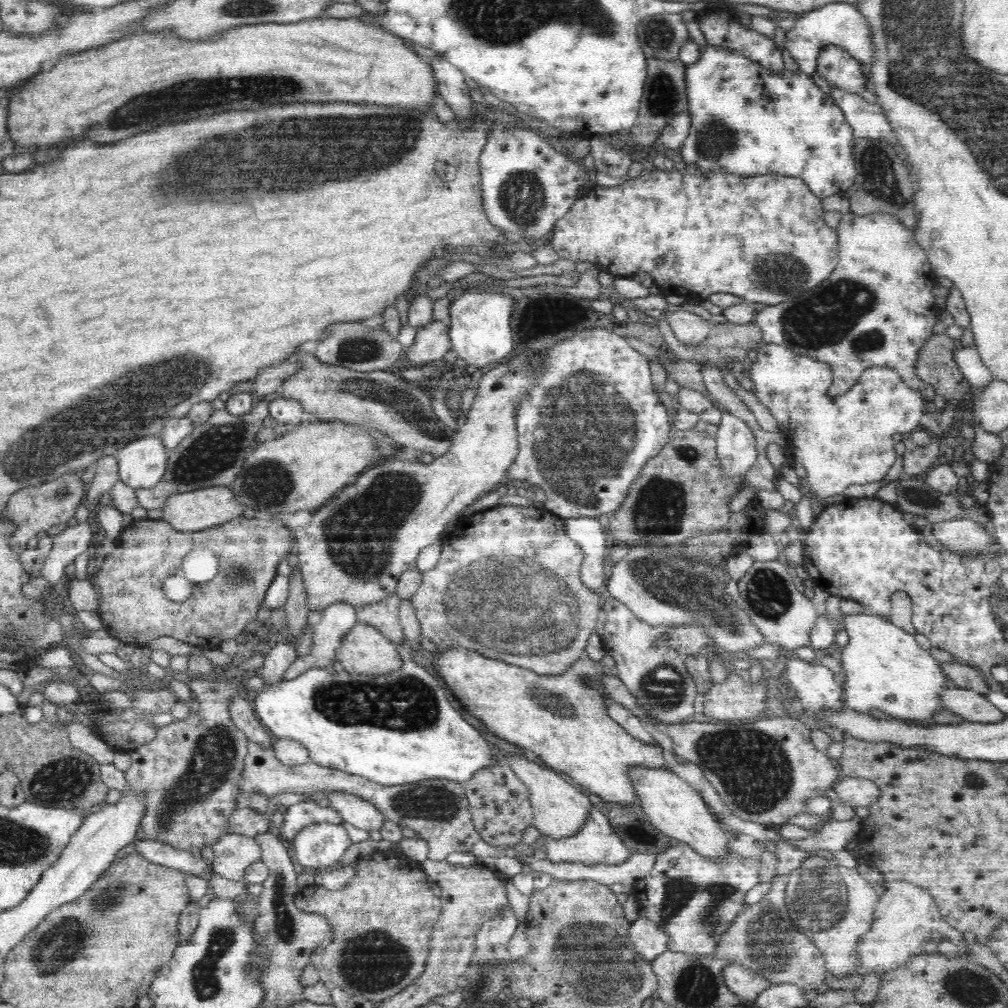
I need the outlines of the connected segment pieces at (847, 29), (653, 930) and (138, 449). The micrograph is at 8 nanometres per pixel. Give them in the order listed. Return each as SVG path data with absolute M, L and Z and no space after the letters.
M832 3L818 10L798 13L801 13L801 16L798 16L794 27L786 32L785 48L806 75L812 77L816 72L819 52L829 44L848 51L858 62L872 66L875 59L873 58L872 29L869 28L868 20L862 16L856 6L850 3Z
M640 916L629 926L628 937L638 954L641 954L647 961L654 960L666 952L668 937L664 929L654 921Z
M159 433L130 441L115 452L120 481L133 489L156 486L165 475L169 454Z

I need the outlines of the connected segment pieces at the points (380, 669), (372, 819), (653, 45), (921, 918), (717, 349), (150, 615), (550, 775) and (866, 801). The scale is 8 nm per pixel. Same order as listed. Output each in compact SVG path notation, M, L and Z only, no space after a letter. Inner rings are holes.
M357 622L344 636L336 659L346 672L355 676L375 676L376 679L402 668L397 647L376 628Z
M330 791L326 794L328 806L332 807L343 820L369 832L379 830L386 817L371 802L356 795L342 791Z
M662 13L644 19L637 28L641 49L647 58L680 58L680 47L690 36L680 14Z
M904 881L885 884L885 891L873 910L873 926L857 944L857 956L861 961L858 973L883 975L888 970L908 964L914 956L923 953L923 946L930 941L932 932L940 932L956 945L963 946L962 933L943 919L928 889Z
M663 316L657 319L656 333L663 336L667 348L672 350L674 355L678 356L678 359L682 361L694 361L698 362L698 364L710 363L710 366L726 366L726 364L732 364L732 360L742 360L744 356L747 356L748 350L751 349L752 342L750 342L750 338L758 343L762 342L763 338L763 332L755 322L746 324L726 322L713 324L710 334L700 344L686 345L676 338L676 335L672 332Z
M240 516L217 527L196 532L180 532L163 519L144 518L134 521L132 525L133 527L126 526L116 538L114 552L99 561L93 585L99 593L100 605L97 613L102 618L104 629L113 638L134 648L148 645L154 638L167 636L182 641L182 644L202 646L202 650L214 649L224 640L235 640L236 636L243 636L246 625L254 624L258 620L258 611L262 608L266 591L276 578L276 566L280 560L294 554L295 531L278 519L249 519ZM186 540L194 540L194 544L202 544L202 547L214 552L218 557L219 570L212 580L193 584L192 596L188 600L173 602L166 597L163 584L167 577L182 574L182 568L172 570L174 566L170 564L168 570L168 554L170 558L182 558L182 546L186 544Z
M510 754L506 755L506 760L516 776L529 788L534 826L543 835L548 835L552 839L576 835L592 814L592 808L595 808L587 797L587 791L563 774L550 767L541 767L524 756Z
M843 777L840 783L834 784L833 792L837 802L844 802L849 807L867 807L879 796L879 786L871 780L854 777Z

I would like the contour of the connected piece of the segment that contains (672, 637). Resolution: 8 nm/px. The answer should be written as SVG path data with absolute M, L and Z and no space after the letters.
M686 625L674 627L669 634L670 649L678 654L686 656L697 655L710 650L710 639L706 628L698 625Z

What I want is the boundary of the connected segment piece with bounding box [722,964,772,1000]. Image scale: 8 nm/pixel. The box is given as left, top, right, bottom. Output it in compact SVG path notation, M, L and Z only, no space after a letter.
M728 965L722 976L726 986L738 995L752 1000L761 990L772 985L764 976L754 973L743 965Z

